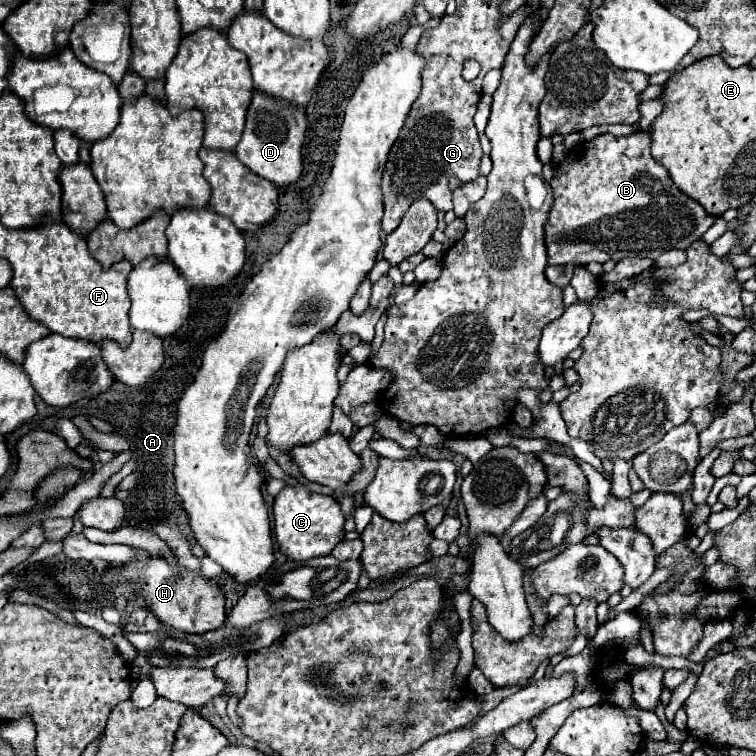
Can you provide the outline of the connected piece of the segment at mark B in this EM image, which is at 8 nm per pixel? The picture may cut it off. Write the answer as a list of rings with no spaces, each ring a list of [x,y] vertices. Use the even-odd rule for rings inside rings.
[[[645,131],[621,137],[603,133],[591,141],[579,143],[567,153],[567,159],[557,165],[551,187],[555,203],[545,227],[549,265],[587,265],[591,261],[605,263],[609,259],[621,261],[625,257],[647,257],[655,261],[659,255],[671,249],[687,249],[717,219],[715,215],[705,213],[697,201],[677,189],[663,165],[653,159],[651,137]]]

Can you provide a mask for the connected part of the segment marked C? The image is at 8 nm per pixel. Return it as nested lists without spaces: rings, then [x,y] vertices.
[[[303,485],[285,487],[273,505],[275,515],[275,539],[279,543],[279,551],[293,561],[303,561],[311,557],[329,555],[335,545],[345,539],[345,517],[341,513],[339,503],[329,495],[311,493]]]

